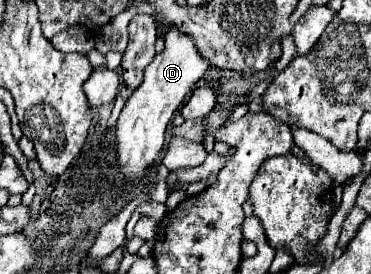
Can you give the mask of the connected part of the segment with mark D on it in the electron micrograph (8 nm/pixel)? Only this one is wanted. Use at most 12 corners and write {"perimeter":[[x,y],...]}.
{"perimeter":[[176,26],[116,122],[122,176],[138,182],[168,122],[210,68]]}

